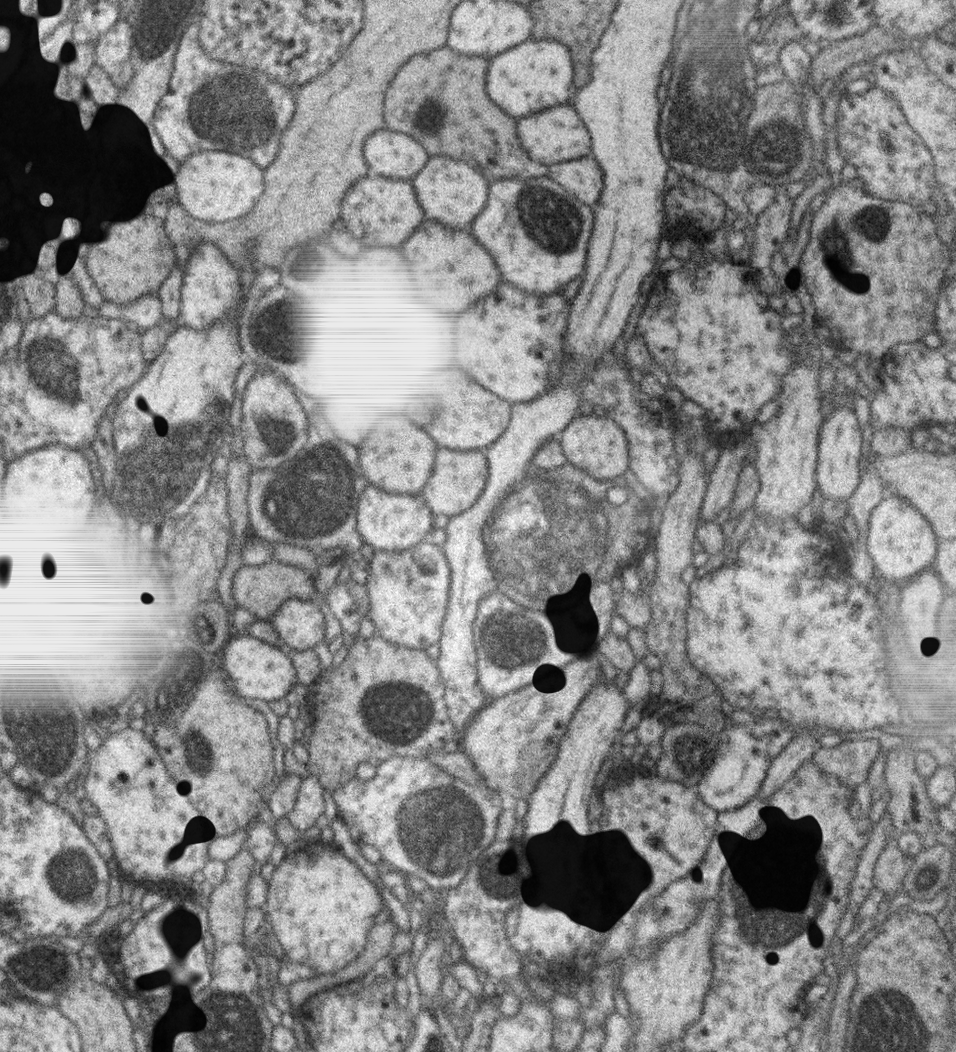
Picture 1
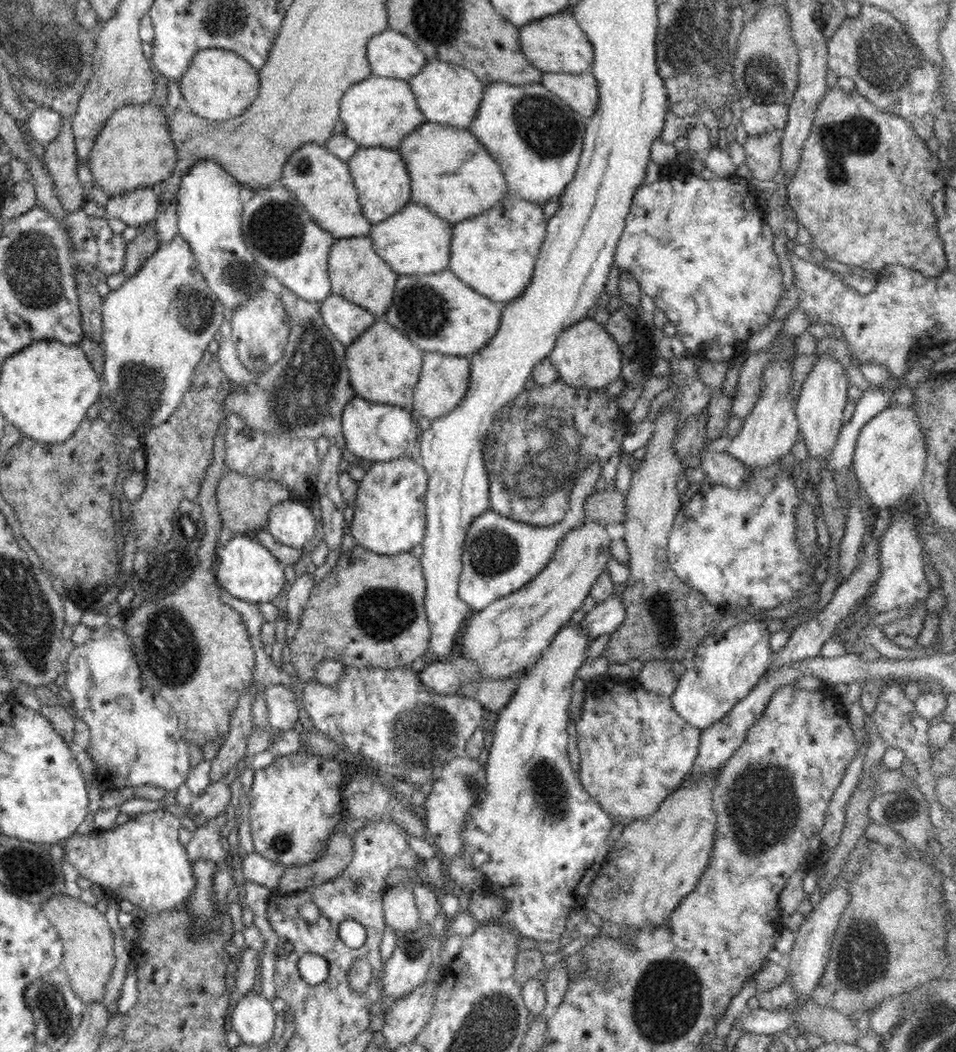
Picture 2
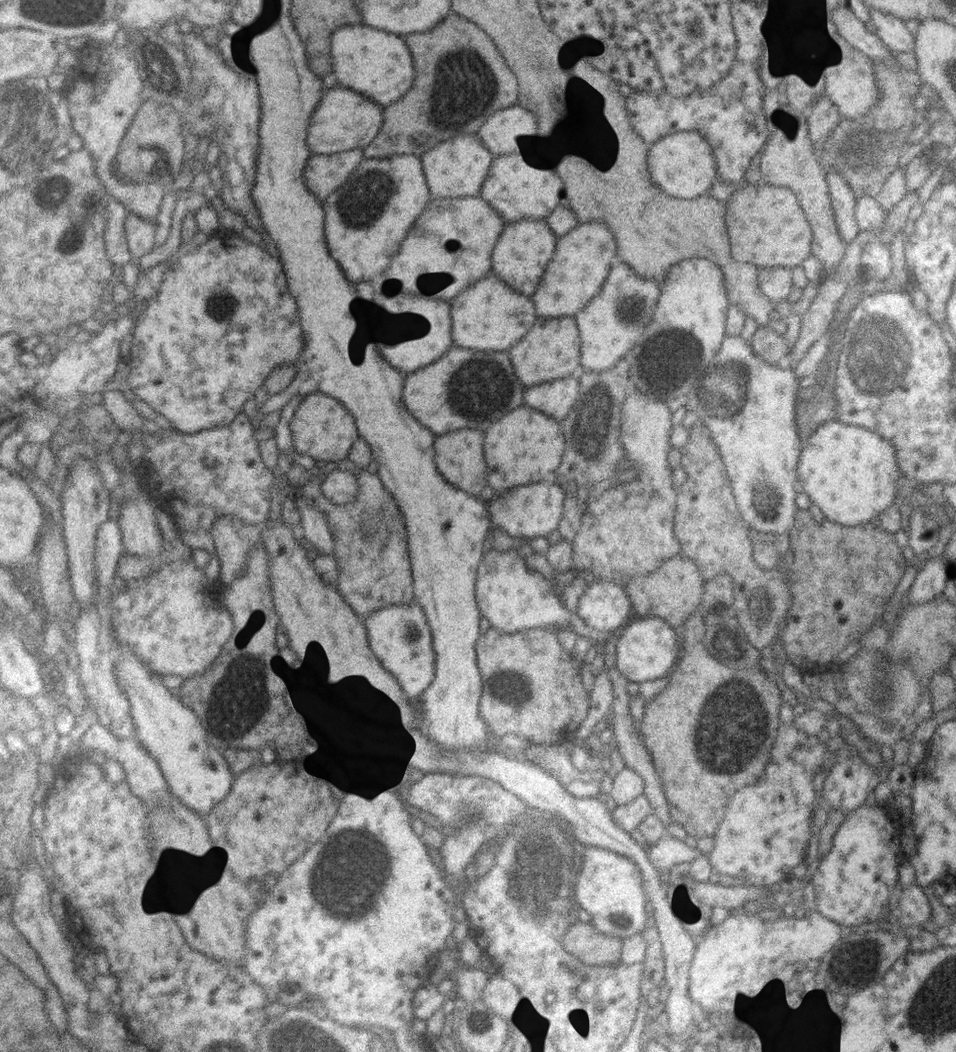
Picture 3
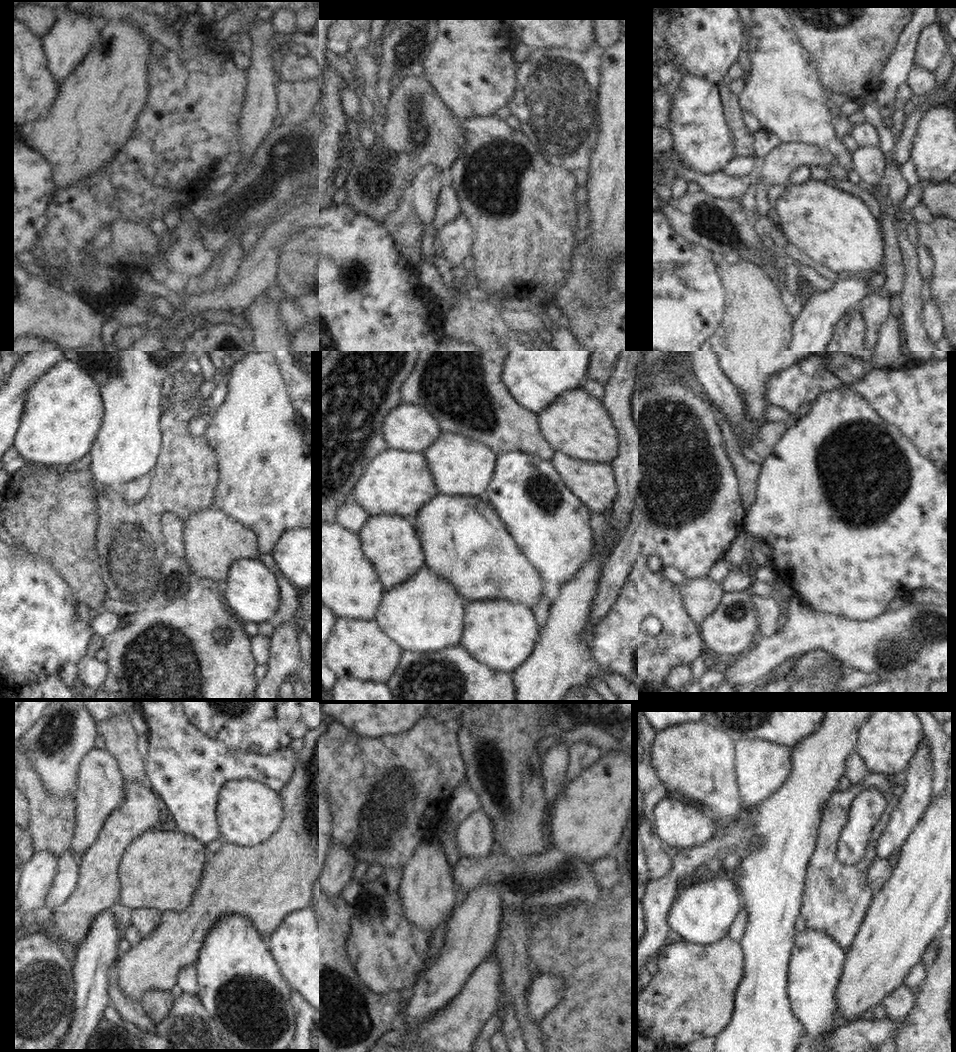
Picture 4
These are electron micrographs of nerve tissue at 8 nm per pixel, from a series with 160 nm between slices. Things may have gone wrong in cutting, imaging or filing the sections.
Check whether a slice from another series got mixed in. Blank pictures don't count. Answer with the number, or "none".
none

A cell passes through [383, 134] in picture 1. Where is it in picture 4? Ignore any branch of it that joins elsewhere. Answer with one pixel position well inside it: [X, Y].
[408, 427]

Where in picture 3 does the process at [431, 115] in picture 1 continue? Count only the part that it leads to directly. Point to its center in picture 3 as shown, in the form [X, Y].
[460, 80]

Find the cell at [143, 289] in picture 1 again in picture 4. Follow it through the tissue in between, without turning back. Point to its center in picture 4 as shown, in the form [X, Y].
[160, 870]

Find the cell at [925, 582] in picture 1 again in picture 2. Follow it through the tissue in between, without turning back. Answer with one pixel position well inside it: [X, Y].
[902, 582]

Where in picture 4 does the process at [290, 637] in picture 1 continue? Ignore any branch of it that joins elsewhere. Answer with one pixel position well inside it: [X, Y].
[299, 554]

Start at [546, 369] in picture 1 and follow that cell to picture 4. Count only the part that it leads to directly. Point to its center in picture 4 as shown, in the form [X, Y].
[502, 634]

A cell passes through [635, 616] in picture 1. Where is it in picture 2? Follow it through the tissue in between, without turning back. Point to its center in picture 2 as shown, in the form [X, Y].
[607, 508]

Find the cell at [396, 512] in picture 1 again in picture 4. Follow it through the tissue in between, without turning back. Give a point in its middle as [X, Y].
[678, 825]

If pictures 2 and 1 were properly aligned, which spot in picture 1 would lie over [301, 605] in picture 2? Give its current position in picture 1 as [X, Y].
[322, 703]

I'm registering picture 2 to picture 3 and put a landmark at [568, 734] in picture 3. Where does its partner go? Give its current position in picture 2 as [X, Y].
[336, 656]

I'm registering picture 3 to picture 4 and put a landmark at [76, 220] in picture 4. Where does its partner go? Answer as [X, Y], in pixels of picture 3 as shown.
[199, 966]

